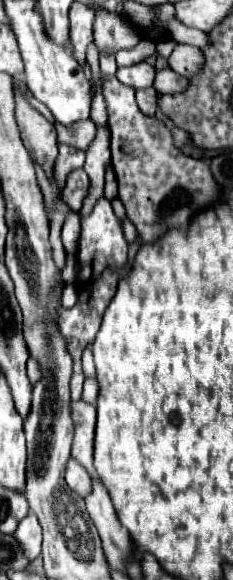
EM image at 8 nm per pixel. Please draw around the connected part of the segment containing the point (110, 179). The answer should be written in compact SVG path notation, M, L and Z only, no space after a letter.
M109 166L105 173L104 197L113 200L118 196L116 176L112 166Z

